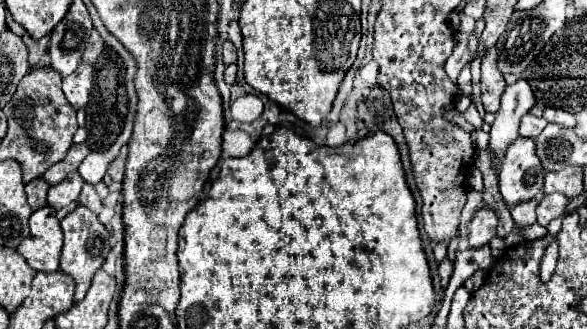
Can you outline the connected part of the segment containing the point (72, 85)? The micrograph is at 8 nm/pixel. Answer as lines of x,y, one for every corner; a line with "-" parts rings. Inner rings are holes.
80,62
74,74
62,80
62,90
66,94
66,100
74,110
80,110
88,104
90,90
92,90
92,74
94,68
88,66
86,62

